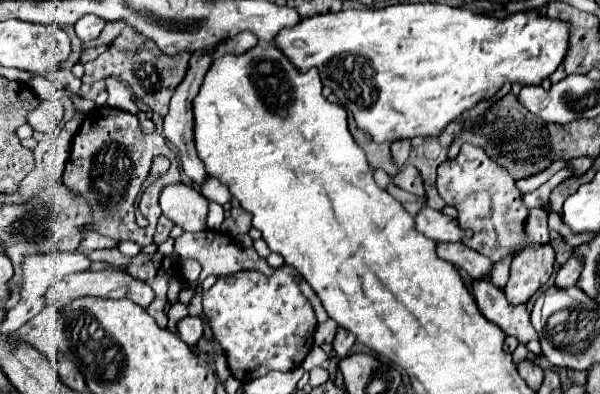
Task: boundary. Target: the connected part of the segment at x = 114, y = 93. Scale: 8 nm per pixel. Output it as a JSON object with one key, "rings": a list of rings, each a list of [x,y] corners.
{"rings":[[[104,78],[104,84],[106,84],[106,92],[110,94],[108,106],[130,114],[138,112],[136,104],[132,102],[132,92],[128,92],[128,88],[122,82],[116,82],[116,78]]]}

